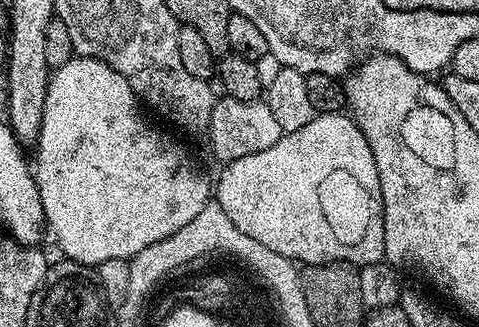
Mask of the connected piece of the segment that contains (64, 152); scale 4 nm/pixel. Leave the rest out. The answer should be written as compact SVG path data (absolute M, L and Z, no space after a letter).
M75 57L70 59L63 67L57 68L50 76L50 83L46 87L44 97L44 117L42 128L38 134L36 150L38 150L38 164L33 164L32 170L34 180L38 183L40 201L44 205L44 213L49 230L54 230L58 238L58 247L65 258L71 259L74 263L85 263L97 265L104 261L113 259L133 259L140 249L148 249L148 245L156 245L156 241L164 241L164 237L172 237L176 229L184 229L192 217L200 217L200 213L212 199L212 183L206 180L206 175L194 164L190 151L182 143L177 143L170 135L161 135L144 116L138 112L140 100L138 95L128 85L128 81L116 69L112 69L104 61L99 59L84 59Z

